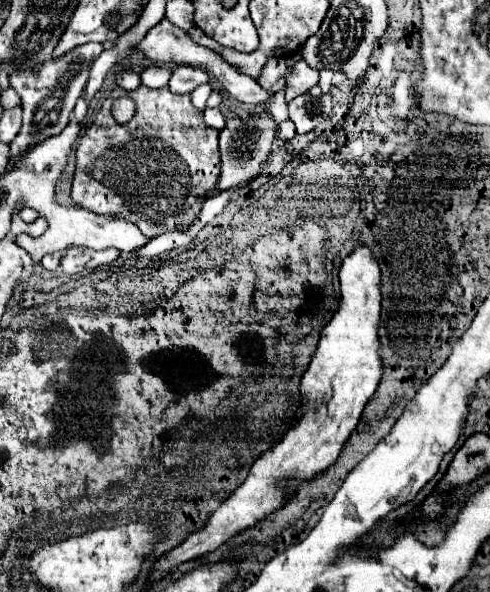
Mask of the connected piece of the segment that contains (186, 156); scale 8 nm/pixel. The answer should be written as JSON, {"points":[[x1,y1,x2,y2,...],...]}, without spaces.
{"points":[[141,85,135,91,113,91,111,99,121,95,133,99,137,107,135,115,129,123,121,125,115,121,111,107,103,105,97,119,79,141,71,199,77,207,89,209,97,215,117,215,135,223,149,239,169,231,187,231,203,209,207,193,211,193,211,189,215,189,215,181,219,181,219,131,201,119,203,115,191,105,189,95,173,95,169,87,149,89]]}

